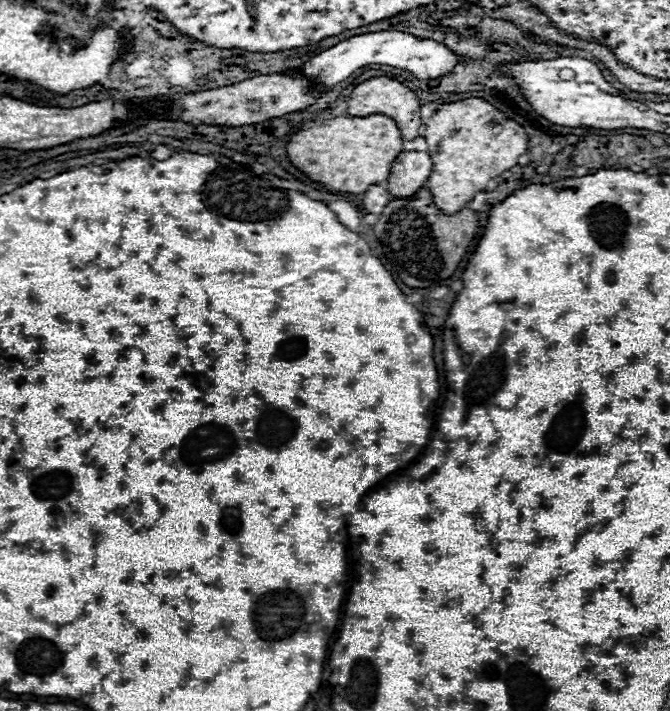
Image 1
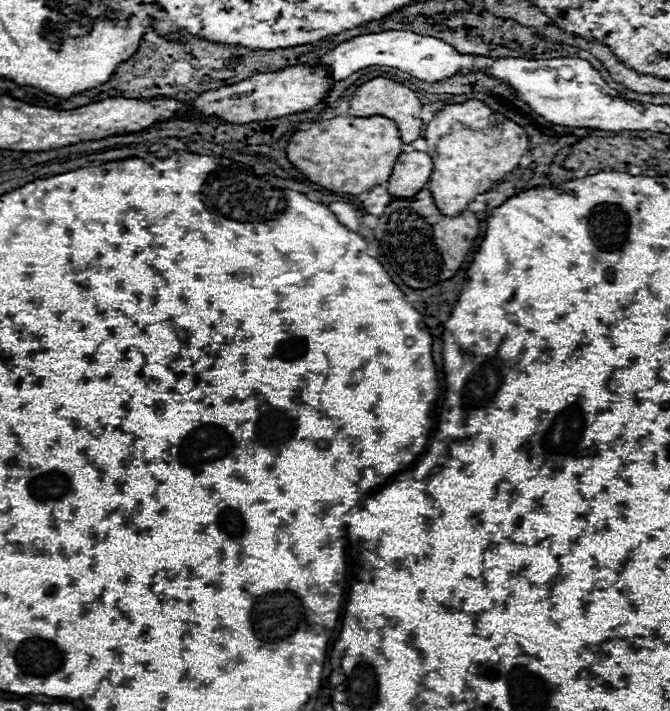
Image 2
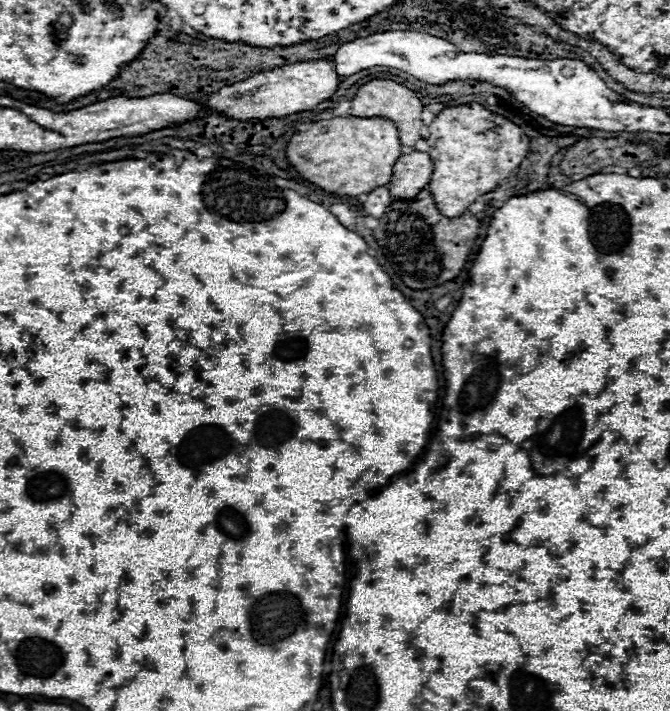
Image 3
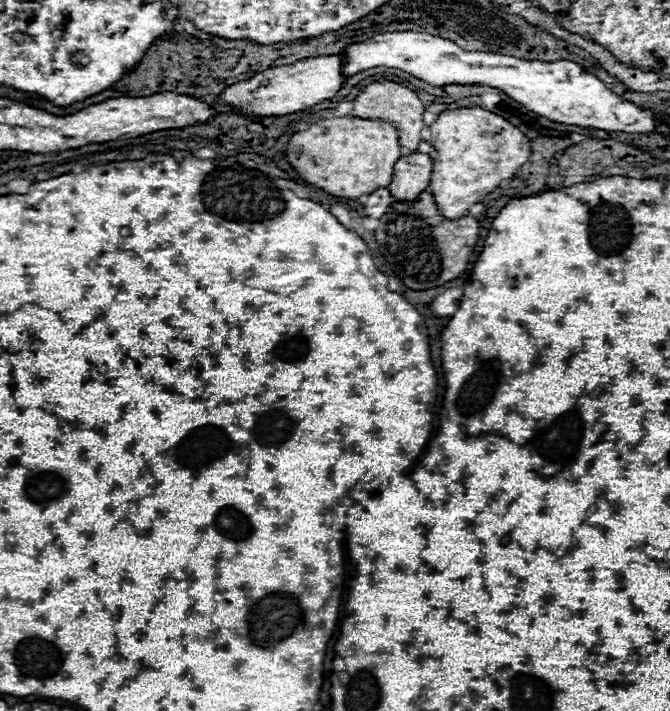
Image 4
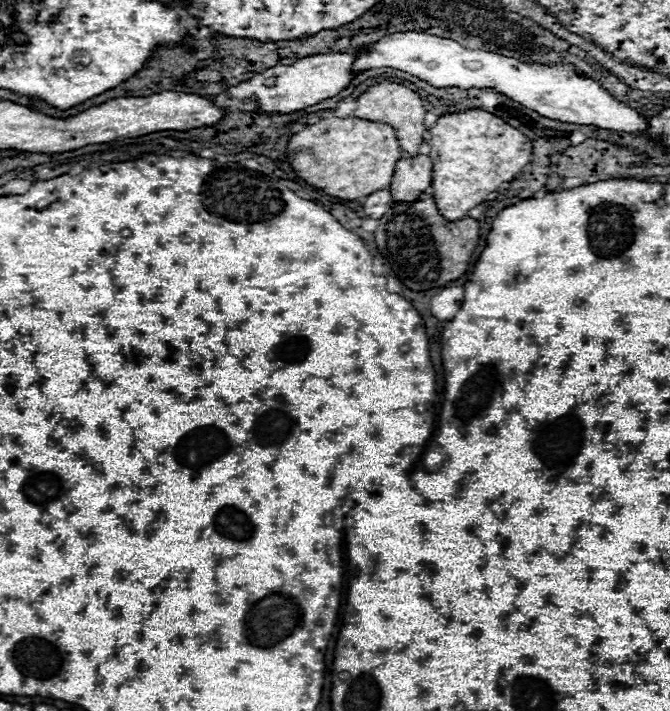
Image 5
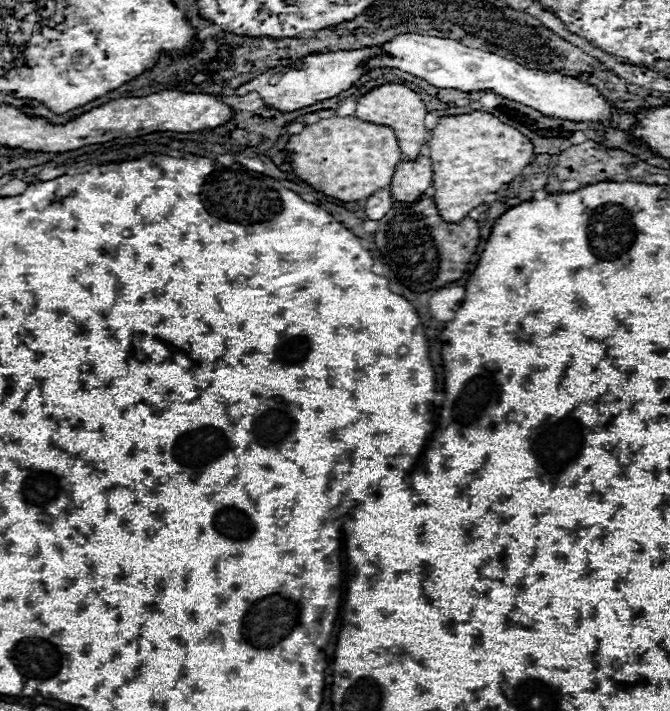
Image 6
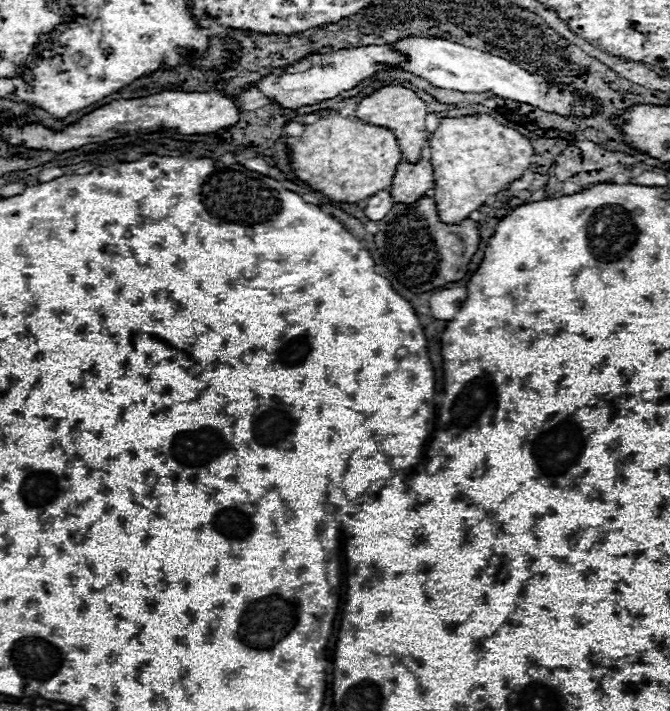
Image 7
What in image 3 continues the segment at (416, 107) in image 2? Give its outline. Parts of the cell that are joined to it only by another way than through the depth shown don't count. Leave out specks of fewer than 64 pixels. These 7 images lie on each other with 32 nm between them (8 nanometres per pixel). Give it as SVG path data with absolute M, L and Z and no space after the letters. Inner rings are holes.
M372 80L364 86L358 88L356 96L352 98L352 108L350 108L350 114L352 116L364 116L364 118L372 118L372 116L380 116L380 118L386 118L386 120L392 120L396 126L398 126L398 134L400 134L400 142L404 146L414 146L416 140L420 140L420 130L424 128L422 124L422 102L416 98L416 92L408 90L406 86L398 84L398 82L392 82L392 80Z

